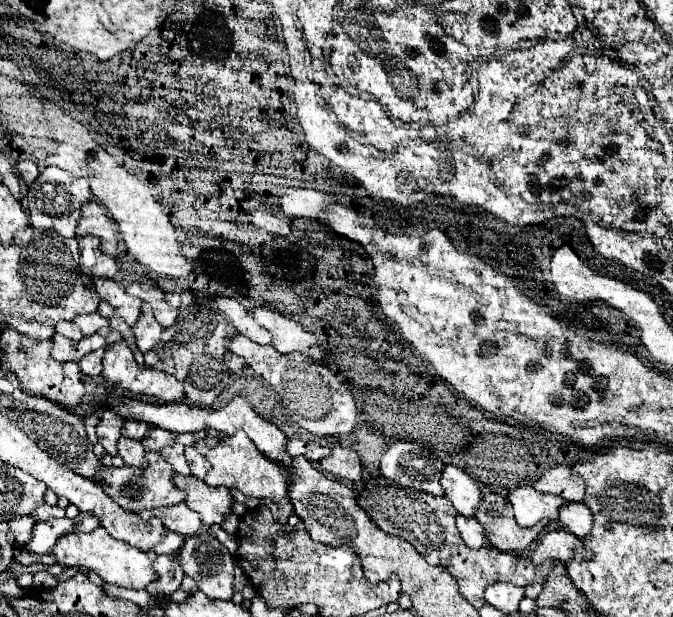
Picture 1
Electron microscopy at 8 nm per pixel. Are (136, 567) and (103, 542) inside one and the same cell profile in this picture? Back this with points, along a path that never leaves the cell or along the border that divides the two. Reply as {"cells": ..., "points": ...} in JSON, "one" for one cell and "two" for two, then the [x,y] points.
{"cells":"one","points":[[117,553]]}

